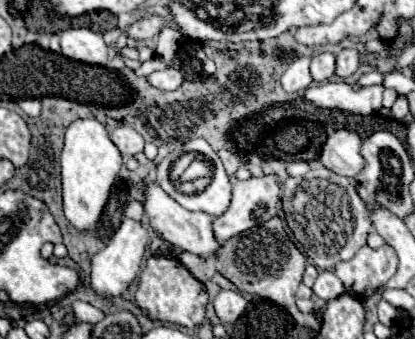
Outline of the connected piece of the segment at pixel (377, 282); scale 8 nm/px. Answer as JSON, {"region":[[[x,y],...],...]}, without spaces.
{"region":[[[386,244],[378,250],[362,246],[348,262],[338,262],[334,274],[342,280],[346,294],[360,300],[368,288],[382,288],[398,268],[396,252]]]}

